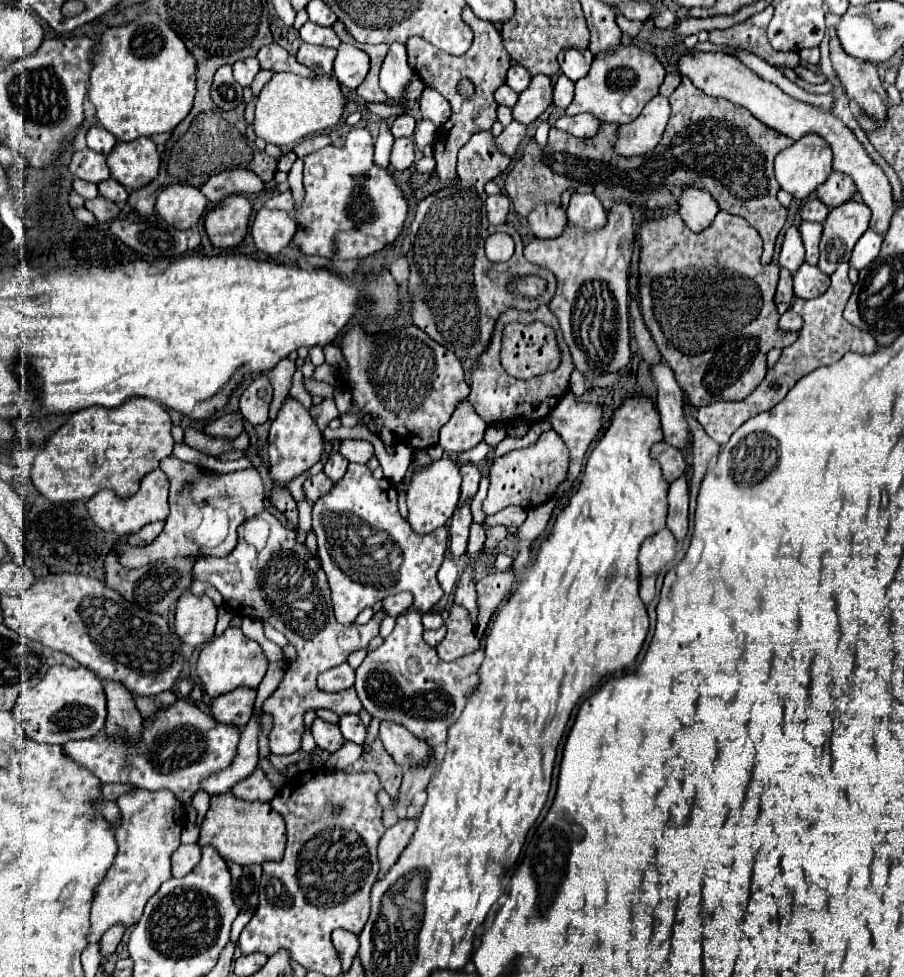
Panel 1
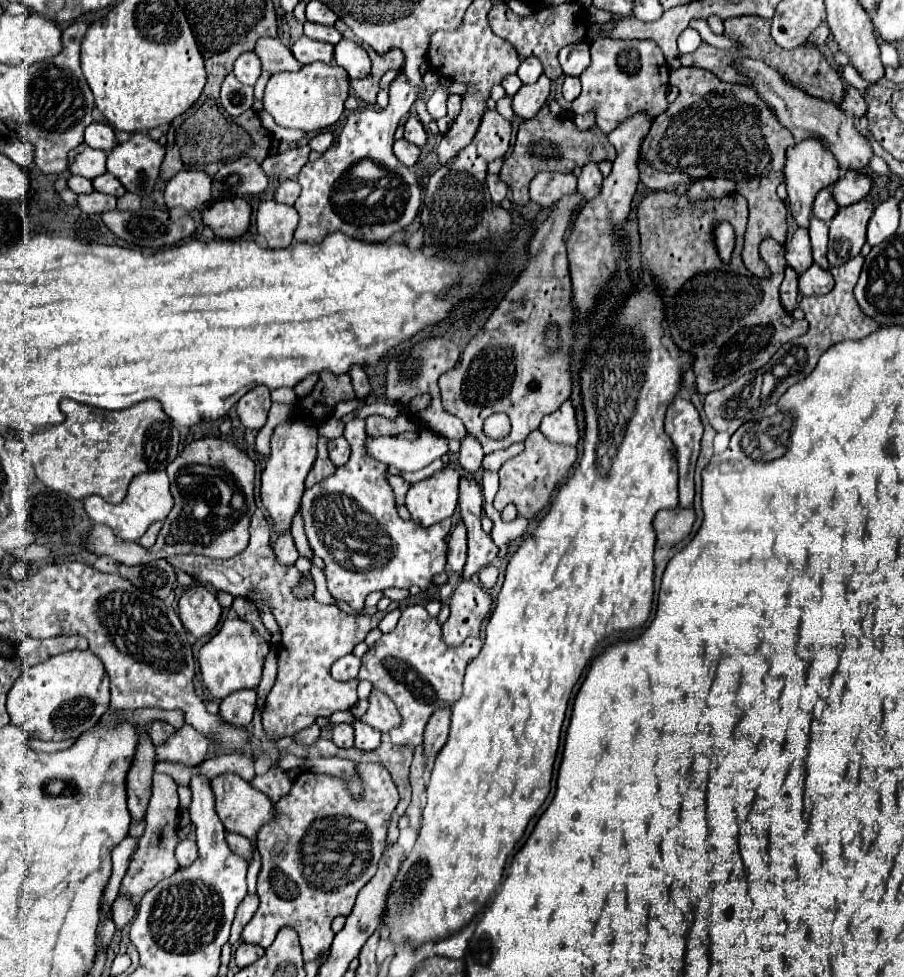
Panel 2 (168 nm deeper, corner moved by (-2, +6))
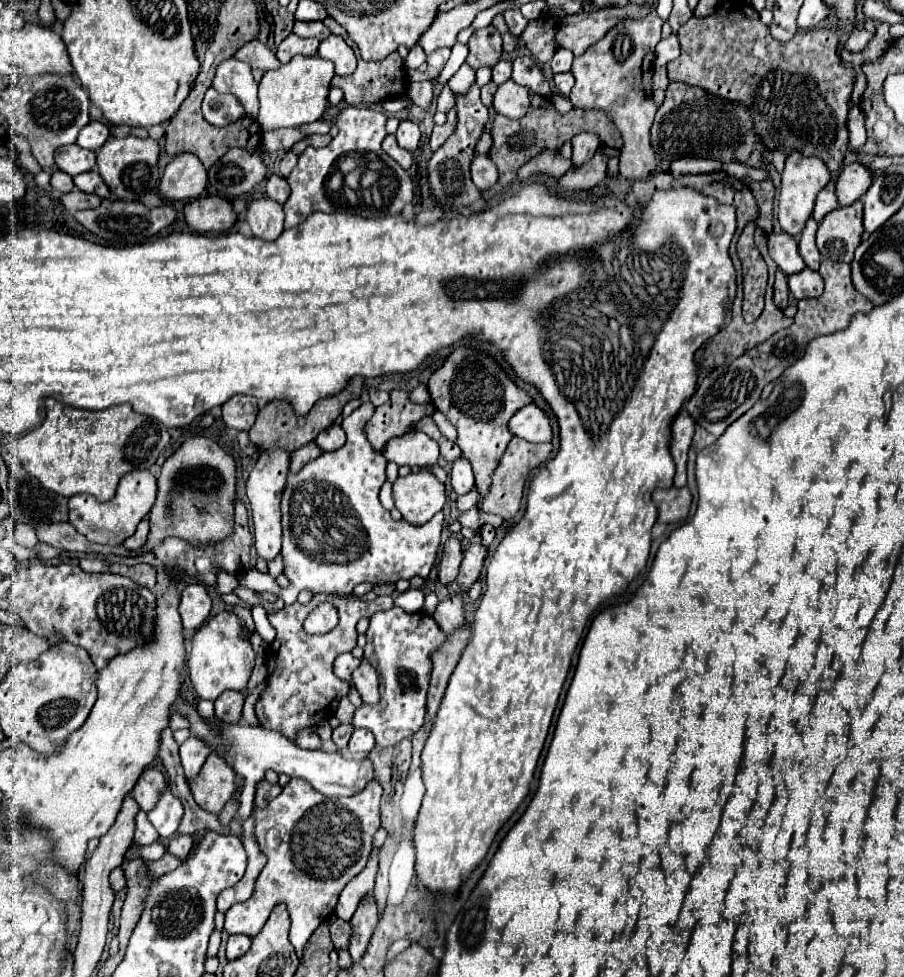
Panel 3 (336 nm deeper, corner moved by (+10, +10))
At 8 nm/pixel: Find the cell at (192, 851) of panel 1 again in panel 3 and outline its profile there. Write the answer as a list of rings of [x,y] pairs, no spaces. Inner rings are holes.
[[[176,834],[174,838],[170,838],[170,844],[168,844],[168,852],[174,854],[176,858],[186,858],[192,850],[192,836],[184,836],[184,834]]]

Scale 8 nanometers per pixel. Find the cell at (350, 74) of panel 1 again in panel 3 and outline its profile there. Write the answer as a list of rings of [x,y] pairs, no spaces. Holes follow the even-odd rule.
[[[330,34],[326,40],[322,40],[318,56],[324,58],[324,60],[334,62],[338,76],[350,76],[356,70],[354,50],[340,36]]]

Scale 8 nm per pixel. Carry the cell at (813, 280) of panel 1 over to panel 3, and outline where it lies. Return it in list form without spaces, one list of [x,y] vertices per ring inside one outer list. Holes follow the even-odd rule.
[[[804,268],[802,272],[788,276],[788,286],[790,286],[790,292],[794,294],[794,298],[798,298],[798,300],[816,298],[824,290],[824,280],[818,272]]]

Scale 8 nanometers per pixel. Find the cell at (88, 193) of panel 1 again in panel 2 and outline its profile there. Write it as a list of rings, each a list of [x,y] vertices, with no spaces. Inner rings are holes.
[[[70,176],[68,178],[68,188],[76,194],[90,194],[94,190],[92,182],[88,178],[82,178],[82,176]]]

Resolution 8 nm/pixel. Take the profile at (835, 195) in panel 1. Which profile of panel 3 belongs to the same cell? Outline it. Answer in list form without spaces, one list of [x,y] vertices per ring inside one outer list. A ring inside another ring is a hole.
[[[852,162],[844,166],[836,180],[836,198],[840,206],[850,206],[856,202],[872,184],[872,172],[860,162]]]

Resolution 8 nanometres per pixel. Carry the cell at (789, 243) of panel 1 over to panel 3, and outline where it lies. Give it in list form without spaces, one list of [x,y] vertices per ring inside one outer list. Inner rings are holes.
[[[782,232],[782,234],[768,234],[768,248],[772,260],[778,264],[778,268],[784,274],[796,274],[806,268],[802,256],[798,254],[798,242],[794,236]]]

